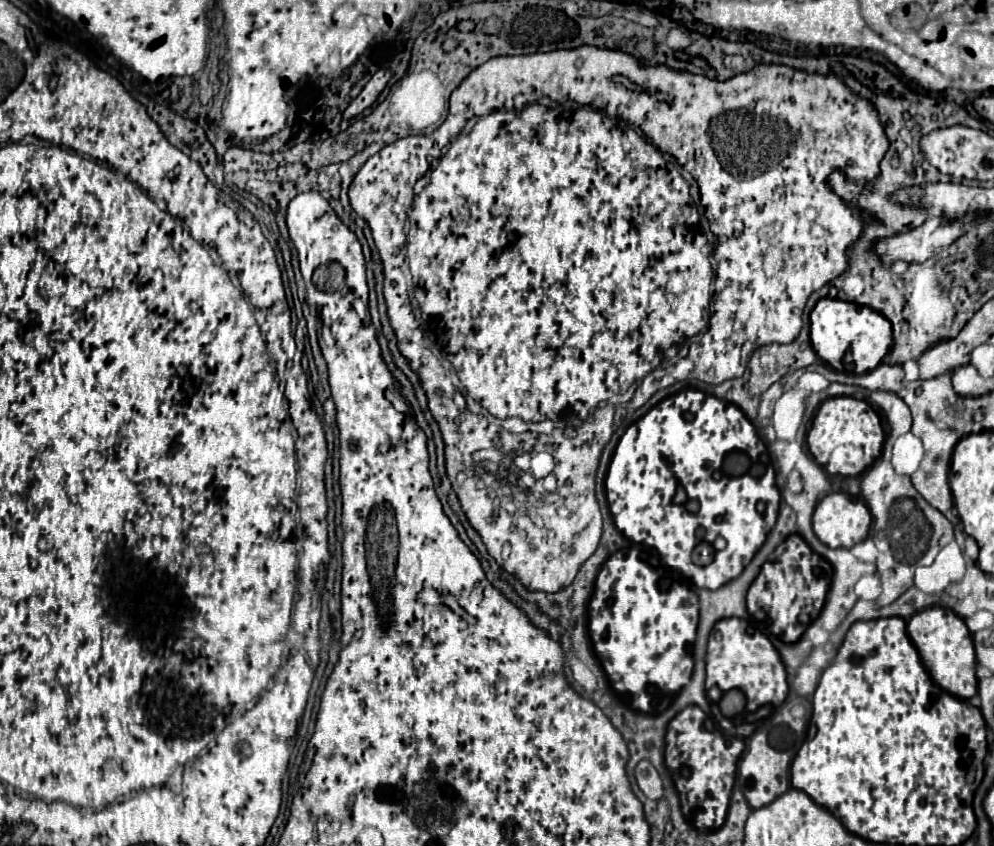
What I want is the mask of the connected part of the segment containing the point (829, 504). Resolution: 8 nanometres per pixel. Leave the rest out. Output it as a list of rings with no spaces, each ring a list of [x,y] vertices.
[[[831,492],[823,496],[813,514],[813,530],[817,538],[829,548],[851,548],[863,542],[869,534],[869,526],[871,526],[869,508],[861,498],[853,498],[847,492]]]

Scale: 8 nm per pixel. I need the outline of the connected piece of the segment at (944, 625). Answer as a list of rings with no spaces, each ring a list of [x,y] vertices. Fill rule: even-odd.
[[[935,606],[935,608],[925,608],[919,610],[911,616],[907,624],[907,632],[917,646],[923,664],[927,666],[931,678],[949,694],[969,700],[977,694],[977,660],[975,660],[975,648],[973,648],[973,638],[969,628],[965,626],[965,620],[959,618],[953,610]]]

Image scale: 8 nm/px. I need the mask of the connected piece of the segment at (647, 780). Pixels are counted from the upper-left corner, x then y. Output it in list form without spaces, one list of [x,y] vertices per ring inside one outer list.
[[[643,760],[637,764],[635,768],[635,778],[639,788],[643,790],[643,794],[649,800],[661,800],[663,798],[663,782],[659,772],[655,770],[655,766],[649,760]]]

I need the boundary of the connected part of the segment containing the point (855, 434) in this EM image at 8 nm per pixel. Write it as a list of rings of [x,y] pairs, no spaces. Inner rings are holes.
[[[851,396],[829,398],[817,410],[813,426],[809,430],[807,442],[809,452],[831,476],[859,476],[863,474],[879,456],[883,448],[883,428],[877,412],[865,402]]]

